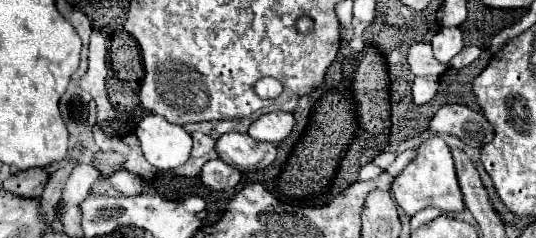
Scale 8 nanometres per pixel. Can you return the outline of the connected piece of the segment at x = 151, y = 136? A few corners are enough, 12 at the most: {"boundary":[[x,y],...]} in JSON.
{"boundary":[[146,115],[136,137],[158,171],[182,167],[192,137],[160,115]]}

